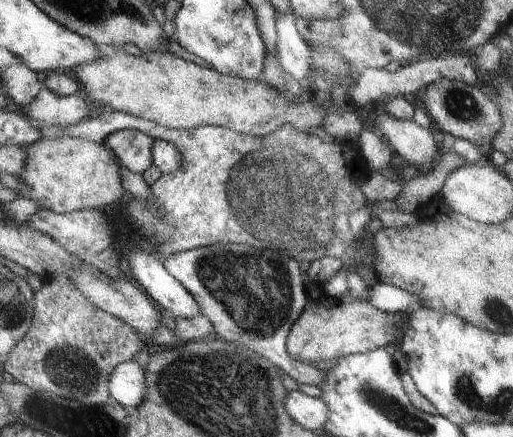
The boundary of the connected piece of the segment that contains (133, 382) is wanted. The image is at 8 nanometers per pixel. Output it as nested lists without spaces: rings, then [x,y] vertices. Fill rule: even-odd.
[[[136,361],[118,365],[118,369],[110,373],[108,383],[110,383],[110,397],[118,405],[122,405],[128,413],[132,413],[132,409],[136,409],[146,397],[148,389],[146,369],[142,369]]]

